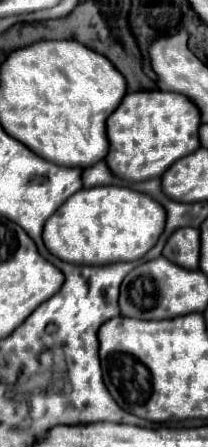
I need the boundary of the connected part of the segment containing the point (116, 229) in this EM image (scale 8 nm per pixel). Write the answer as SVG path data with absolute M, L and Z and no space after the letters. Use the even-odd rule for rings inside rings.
M125 186L83 188L73 194L45 222L43 242L47 250L69 264L105 266L143 258L157 242L165 226L165 210L147 194Z

